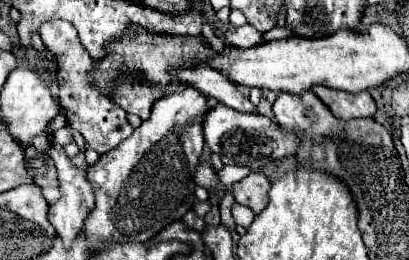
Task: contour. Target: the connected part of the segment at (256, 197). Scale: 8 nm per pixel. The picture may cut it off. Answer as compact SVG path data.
M252 172L234 184L234 198L238 204L248 206L254 214L260 214L268 204L268 190L270 180L262 172Z

